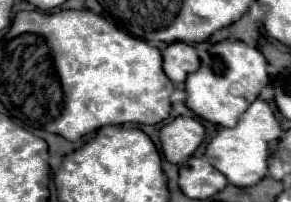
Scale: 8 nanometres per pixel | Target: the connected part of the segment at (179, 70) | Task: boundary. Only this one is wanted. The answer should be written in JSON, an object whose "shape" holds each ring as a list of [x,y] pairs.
{"shape":[[[180,41],[174,45],[168,45],[162,51],[162,57],[164,57],[164,73],[172,83],[184,83],[186,77],[194,73],[194,69],[198,69],[200,65],[196,49]]]}

